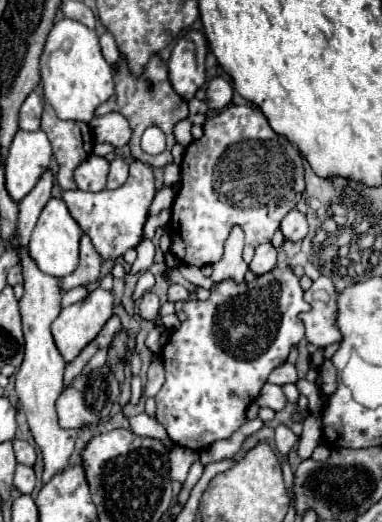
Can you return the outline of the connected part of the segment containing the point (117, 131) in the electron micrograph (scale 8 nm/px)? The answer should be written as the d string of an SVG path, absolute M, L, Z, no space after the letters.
M107 113L93 117L89 121L95 143L111 143L113 147L123 147L131 139L131 127L121 113Z

